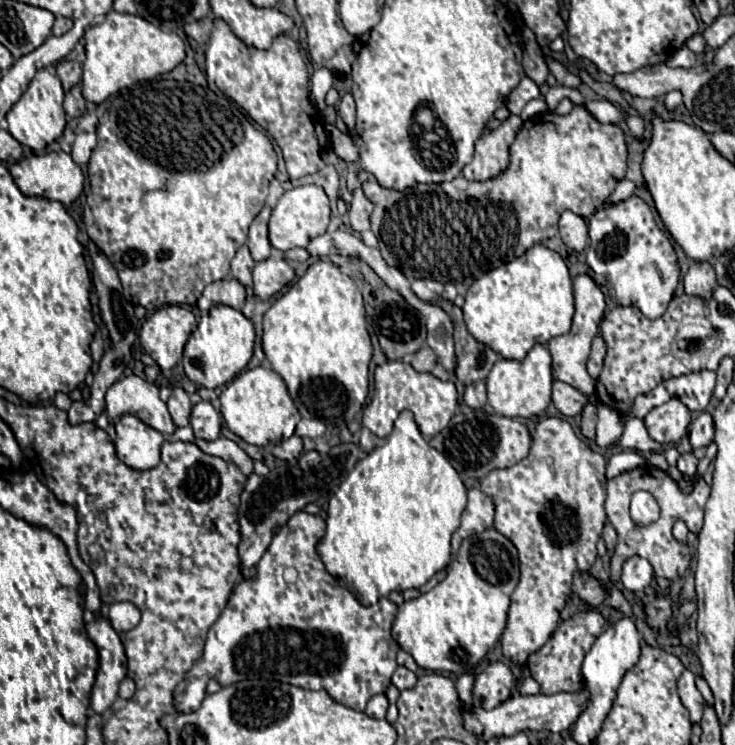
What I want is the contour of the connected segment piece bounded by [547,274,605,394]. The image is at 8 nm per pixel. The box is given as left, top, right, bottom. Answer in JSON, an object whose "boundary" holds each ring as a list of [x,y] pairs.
{"boundary":[[[581,274],[573,278],[573,296],[575,296],[575,314],[573,314],[573,326],[567,334],[555,336],[549,340],[547,348],[553,358],[553,378],[571,384],[583,394],[593,394],[595,392],[595,380],[587,374],[587,356],[591,350],[591,340],[599,334],[599,324],[603,318],[605,310],[605,296],[597,288],[597,284],[591,280],[591,276]]]}

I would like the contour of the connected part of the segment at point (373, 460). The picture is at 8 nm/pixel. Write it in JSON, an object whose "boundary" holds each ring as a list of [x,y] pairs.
{"boundary":[[[401,412],[389,438],[373,448],[363,460],[355,464],[339,490],[331,496],[327,508],[327,528],[317,542],[317,554],[327,572],[337,578],[363,606],[377,604],[379,598],[397,590],[423,586],[435,572],[443,570],[451,560],[451,534],[461,522],[461,512],[467,504],[467,490],[447,462],[447,458],[431,448],[421,436],[413,414]]]}

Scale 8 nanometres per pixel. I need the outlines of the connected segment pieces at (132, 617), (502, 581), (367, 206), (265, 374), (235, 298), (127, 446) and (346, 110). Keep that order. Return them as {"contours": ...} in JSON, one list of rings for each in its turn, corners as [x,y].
{"contours":[[[[117,602],[117,604],[109,606],[107,618],[111,620],[111,626],[117,632],[127,632],[129,628],[135,628],[139,624],[141,612],[129,602]]],[[[487,528],[485,532],[461,542],[443,582],[419,598],[407,600],[399,606],[393,624],[393,638],[425,670],[449,672],[455,676],[471,672],[501,640],[511,594],[517,582],[517,548],[501,532]]],[[[361,188],[353,190],[353,200],[349,202],[349,224],[355,232],[365,232],[369,230],[369,216],[371,216],[373,204],[367,200],[367,196],[363,194]]],[[[263,366],[243,370],[239,376],[235,376],[233,382],[229,382],[221,392],[219,402],[221,402],[219,410],[225,418],[227,428],[233,434],[241,436],[247,444],[255,446],[269,446],[287,440],[289,436],[293,436],[295,426],[301,420],[293,400],[289,398],[283,378],[271,368]]],[[[223,278],[219,282],[213,282],[209,284],[199,300],[197,300],[197,306],[201,310],[201,302],[207,302],[209,306],[213,304],[223,304],[223,306],[231,306],[231,308],[241,308],[243,302],[245,302],[245,288],[237,282],[237,280],[229,280],[229,278]]],[[[125,414],[115,424],[117,430],[117,456],[123,464],[135,470],[149,470],[159,464],[159,452],[163,444],[163,434],[149,428],[137,416]]],[[[351,92],[343,94],[343,98],[339,102],[339,114],[341,114],[343,122],[347,124],[349,132],[353,132],[353,128],[355,128],[355,100],[353,100]]]]}

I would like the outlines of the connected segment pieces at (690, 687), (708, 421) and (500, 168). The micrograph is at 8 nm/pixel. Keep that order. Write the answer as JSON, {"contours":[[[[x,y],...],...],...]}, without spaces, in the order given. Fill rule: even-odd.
{"contours":[[[[685,670],[683,676],[679,678],[677,686],[679,686],[681,702],[691,714],[691,722],[699,722],[701,716],[703,716],[703,696],[699,694],[699,690],[695,686],[695,674]]],[[[699,412],[689,424],[689,444],[695,448],[707,446],[713,440],[713,416],[709,412]]],[[[509,116],[499,128],[481,136],[475,144],[475,156],[465,166],[463,176],[467,180],[491,180],[505,172],[509,164],[509,146],[521,128],[519,116]]]]}

